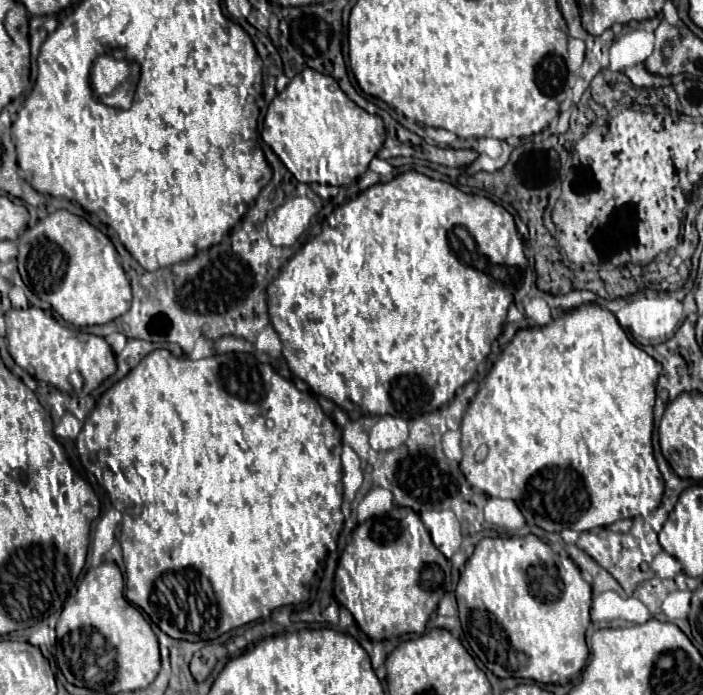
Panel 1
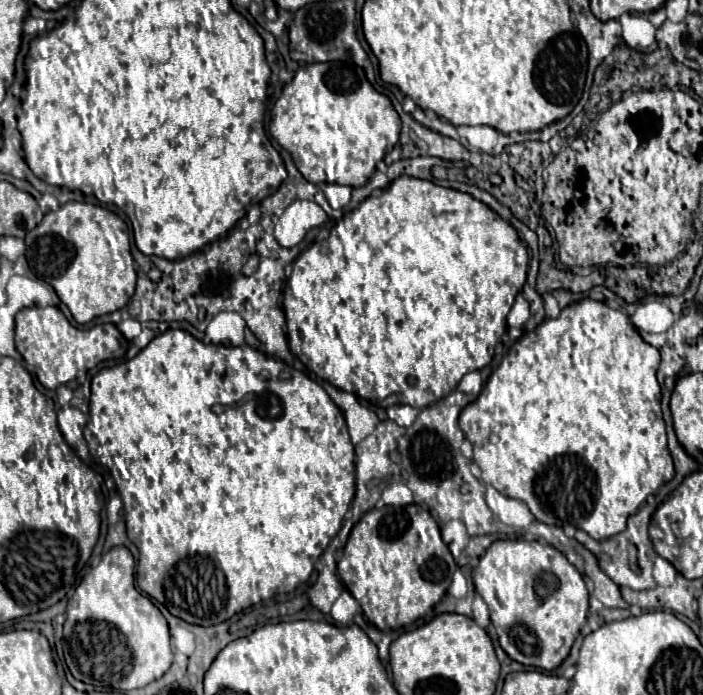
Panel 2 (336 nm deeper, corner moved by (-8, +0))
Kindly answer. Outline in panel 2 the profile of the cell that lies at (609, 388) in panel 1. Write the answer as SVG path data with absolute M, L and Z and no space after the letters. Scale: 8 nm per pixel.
M584 298L576 304L566 306L558 318L554 320L546 318L532 332L526 332L508 350L508 354L504 356L496 372L484 384L480 396L468 406L464 406L464 410L460 412L458 424L474 448L474 462L480 468L482 482L494 486L498 492L510 498L522 500L530 508L534 518L544 524L558 524L558 526L570 524L574 528L588 532L594 540L604 540L604 538L610 538L612 534L618 534L620 530L624 530L628 516L632 516L650 494L654 494L664 482L668 482L674 476L672 456L666 444L666 426L664 426L664 418L660 410L660 384L656 380L658 366L660 366L658 348L642 340L642 336L632 326L626 312L614 310L604 302Z

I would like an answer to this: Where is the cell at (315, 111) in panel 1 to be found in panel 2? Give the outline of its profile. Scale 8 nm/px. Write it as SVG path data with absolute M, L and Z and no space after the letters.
M350 60L302 66L274 104L270 134L292 154L300 174L312 182L364 186L376 162L394 148L400 118L388 96L374 90L362 68Z

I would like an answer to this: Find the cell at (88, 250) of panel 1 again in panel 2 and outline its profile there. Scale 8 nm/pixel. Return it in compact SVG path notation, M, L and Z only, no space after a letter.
M68 202L60 206L58 210L46 212L44 220L26 234L26 246L28 246L26 258L28 258L32 274L38 280L48 282L56 290L58 298L70 308L72 318L78 324L86 324L96 316L110 314L124 308L130 296L134 294L136 270L134 270L132 254L130 254L128 226L118 214L102 206L94 206L86 202Z

